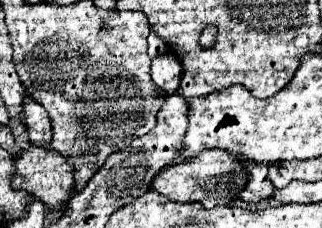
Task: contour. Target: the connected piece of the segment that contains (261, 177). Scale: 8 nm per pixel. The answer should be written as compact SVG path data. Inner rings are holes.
M244 161L248 169L248 185L240 193L240 199L246 203L260 203L266 201L274 195L274 185L268 177L268 167L266 165L256 165L252 161Z

